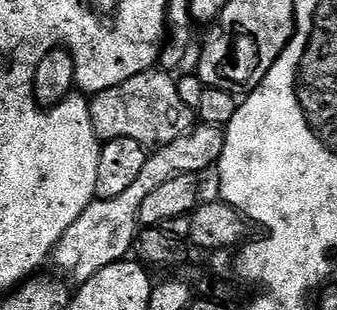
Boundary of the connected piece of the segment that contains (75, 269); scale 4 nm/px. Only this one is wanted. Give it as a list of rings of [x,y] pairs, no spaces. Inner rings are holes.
[[[198,123],[180,139],[155,148],[146,158],[144,171],[140,171],[140,176],[124,192],[116,195],[116,199],[91,201],[80,219],[76,219],[76,223],[64,231],[52,254],[52,261],[58,264],[59,271],[63,273],[61,276],[71,277],[74,283],[81,283],[104,271],[104,267],[123,260],[134,248],[134,239],[140,228],[140,203],[144,203],[146,196],[156,191],[156,187],[162,186],[170,177],[181,173],[199,175],[205,169],[213,170],[224,151],[225,142],[226,134],[219,126]]]

